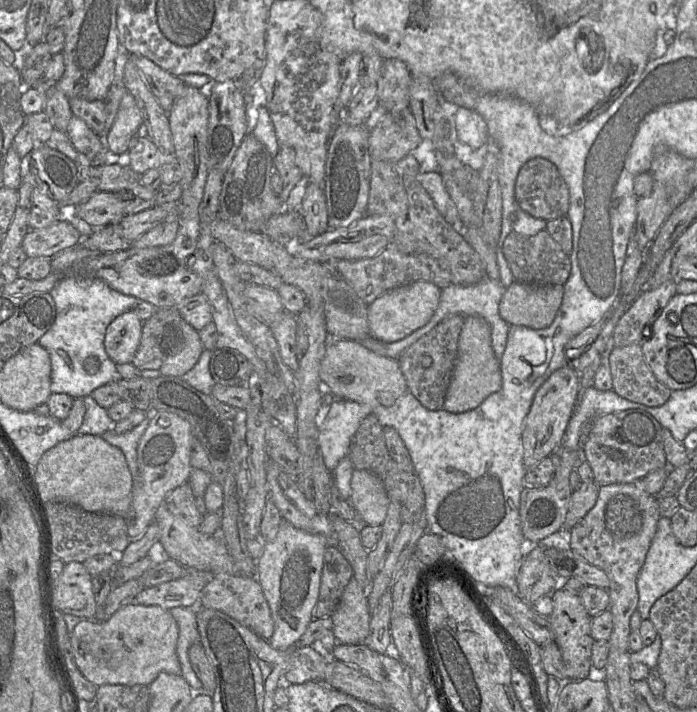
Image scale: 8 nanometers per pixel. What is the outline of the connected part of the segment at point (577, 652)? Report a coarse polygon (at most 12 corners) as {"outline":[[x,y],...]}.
{"outline":[[551,593],[548,620],[569,680],[589,675],[592,617],[581,598]]}

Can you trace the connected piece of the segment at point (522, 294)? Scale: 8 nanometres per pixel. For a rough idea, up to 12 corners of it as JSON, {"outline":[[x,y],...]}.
{"outline":[[514,280],[499,303],[510,326],[545,329],[564,285]]}

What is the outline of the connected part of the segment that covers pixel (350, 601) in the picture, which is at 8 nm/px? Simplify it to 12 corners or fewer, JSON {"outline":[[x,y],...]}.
{"outline":[[352,576],[332,614],[338,643],[363,644],[371,611]]}

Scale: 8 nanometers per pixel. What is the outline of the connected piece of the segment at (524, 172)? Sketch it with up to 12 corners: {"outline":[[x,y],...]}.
{"outline":[[547,159],[528,160],[514,191],[520,208],[549,221],[566,215],[568,187]]}

